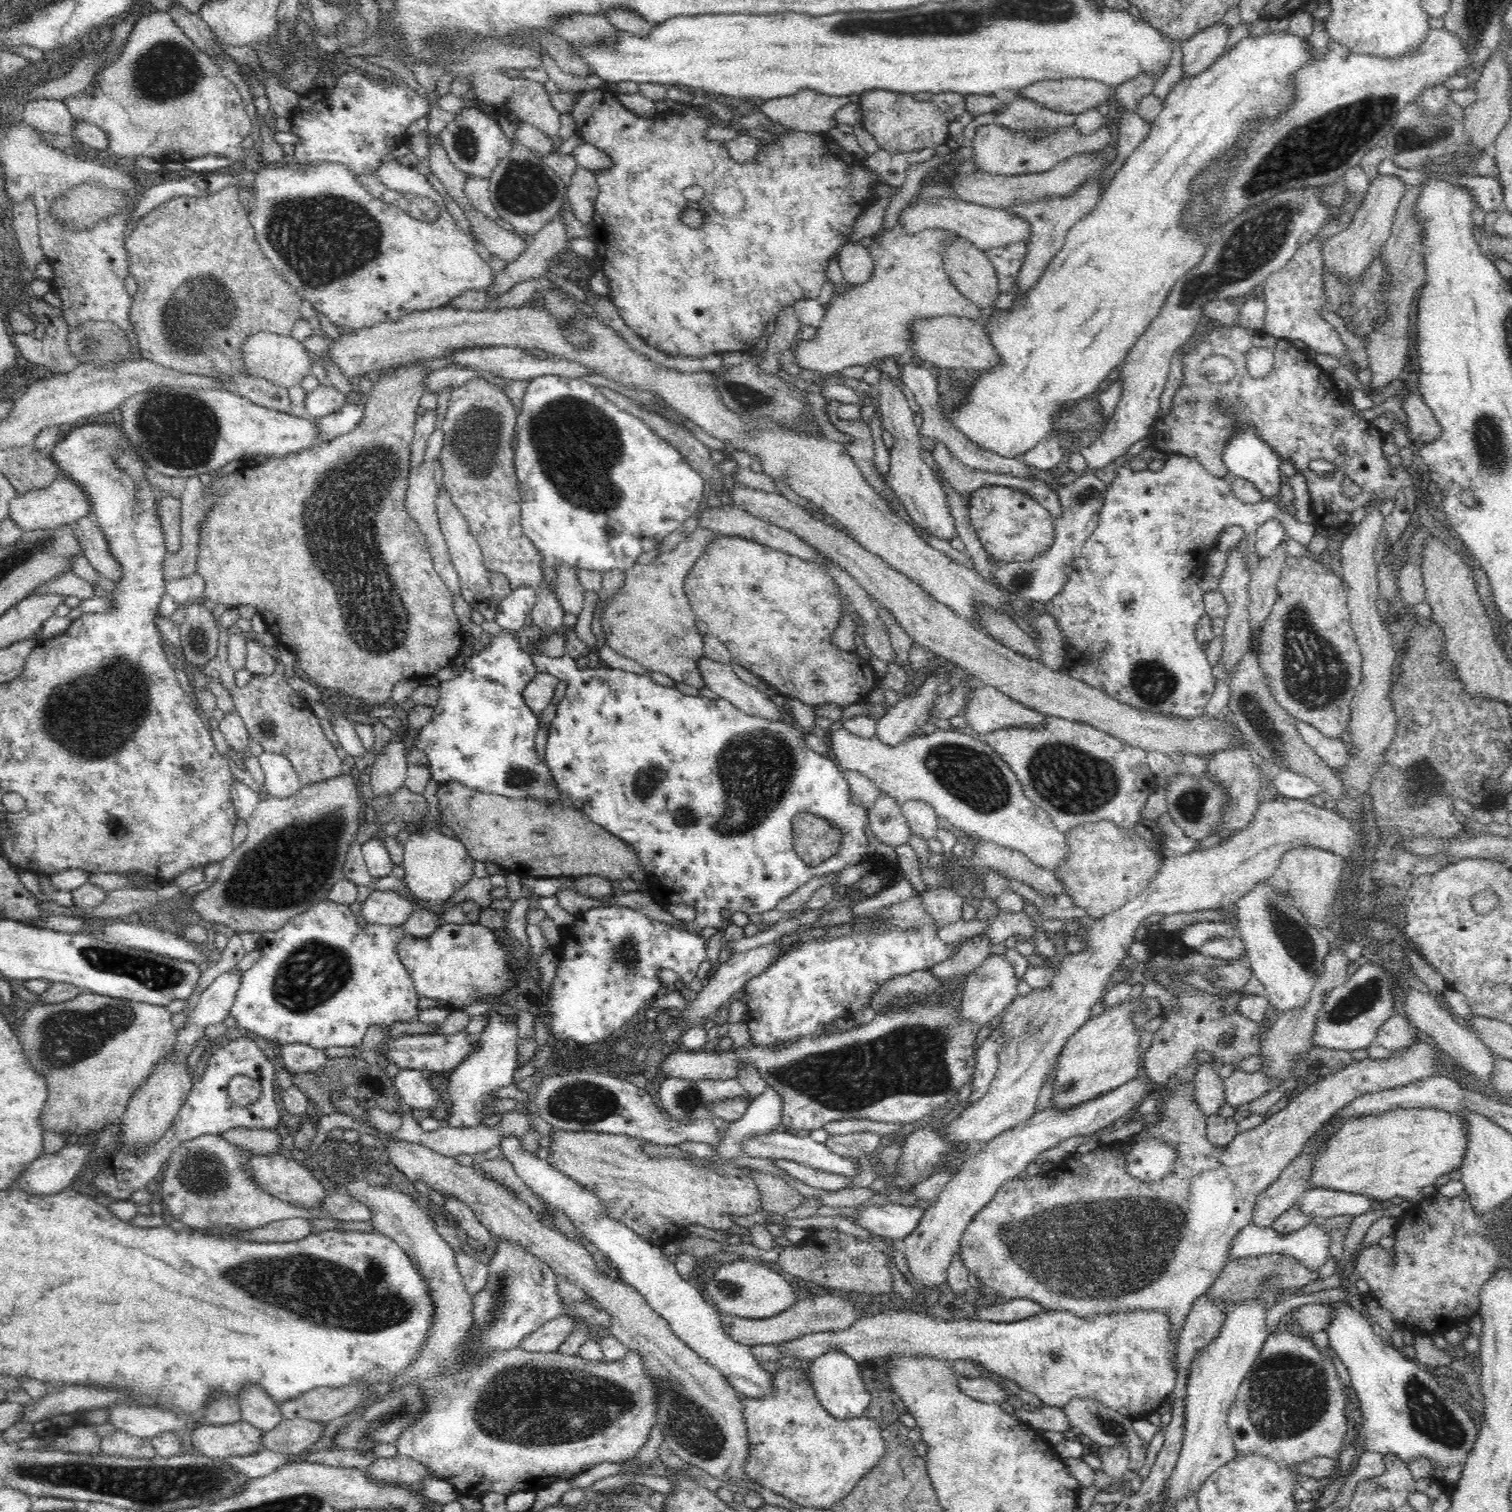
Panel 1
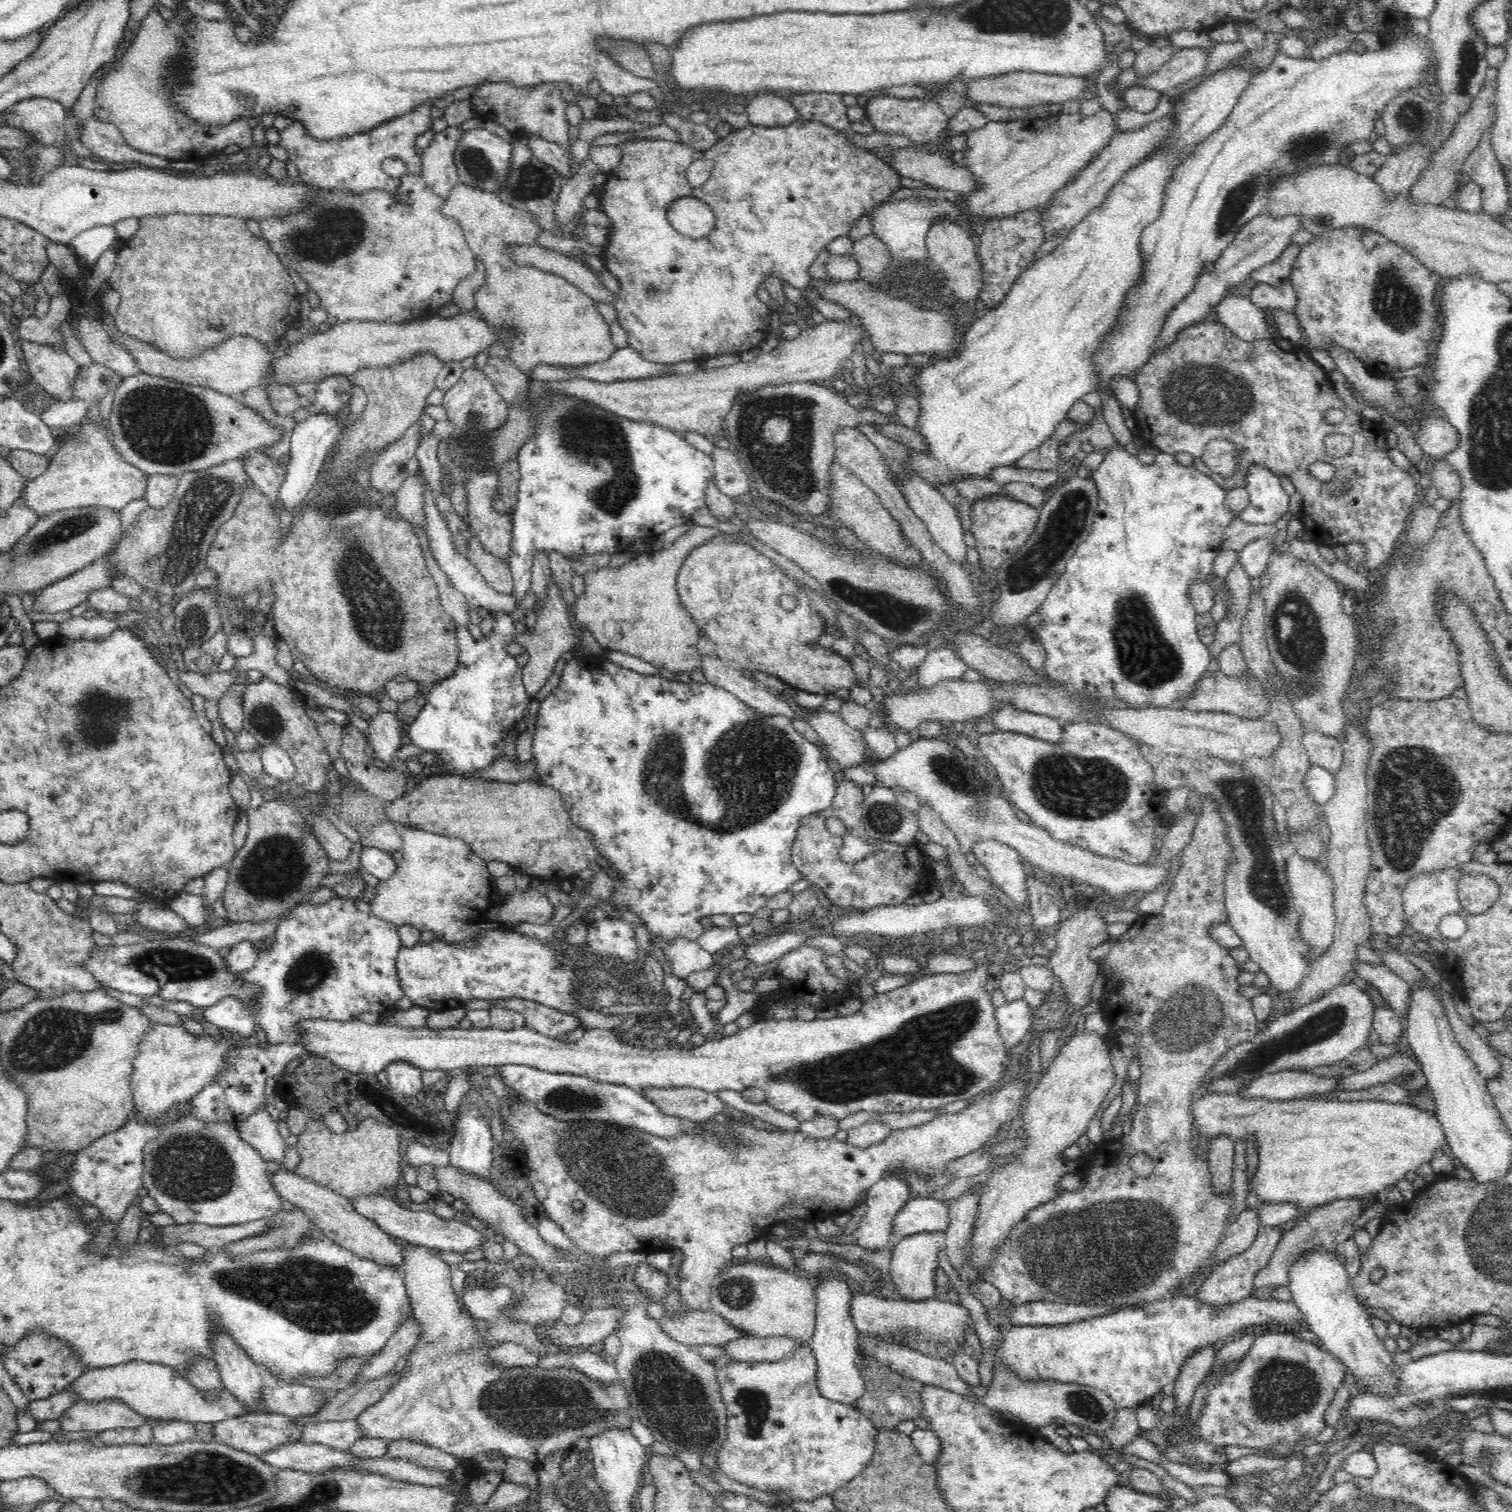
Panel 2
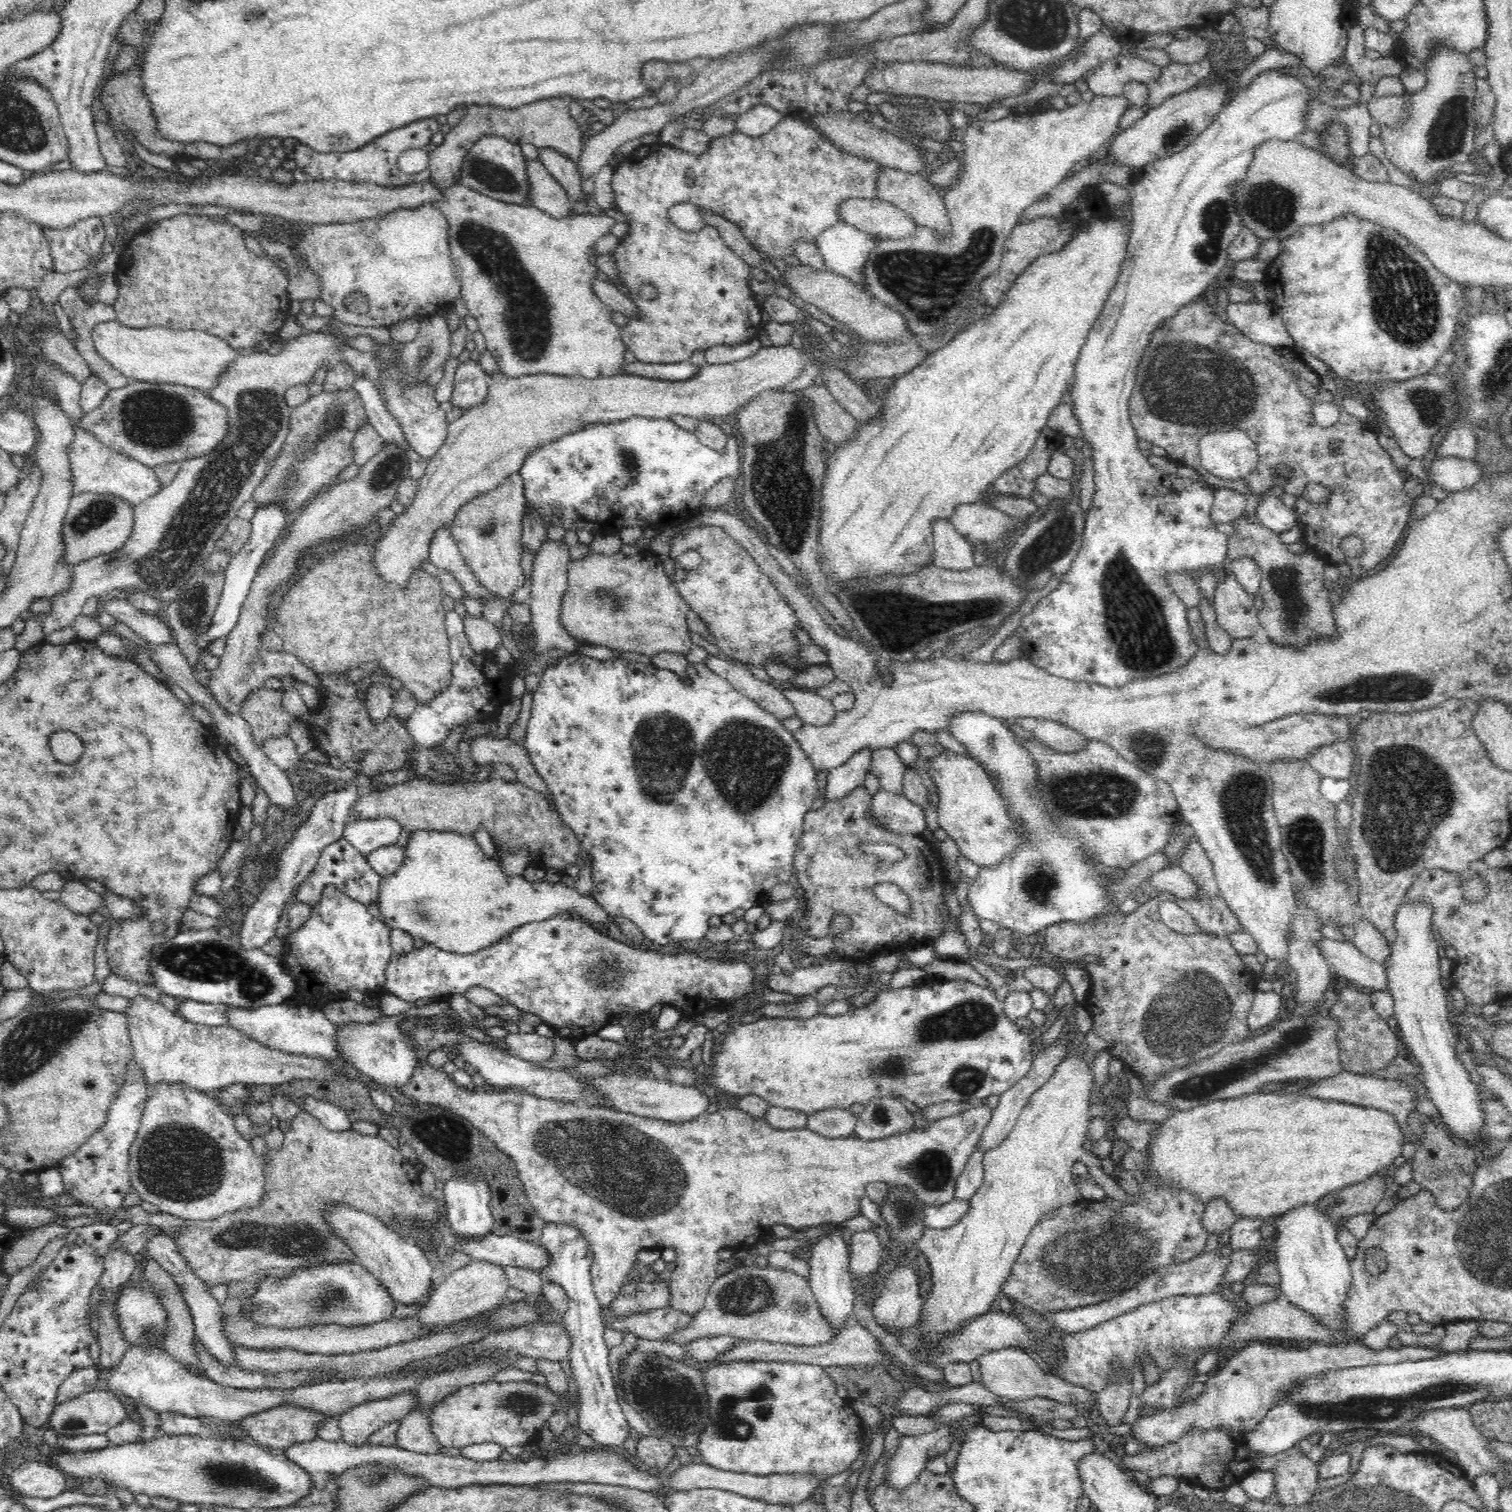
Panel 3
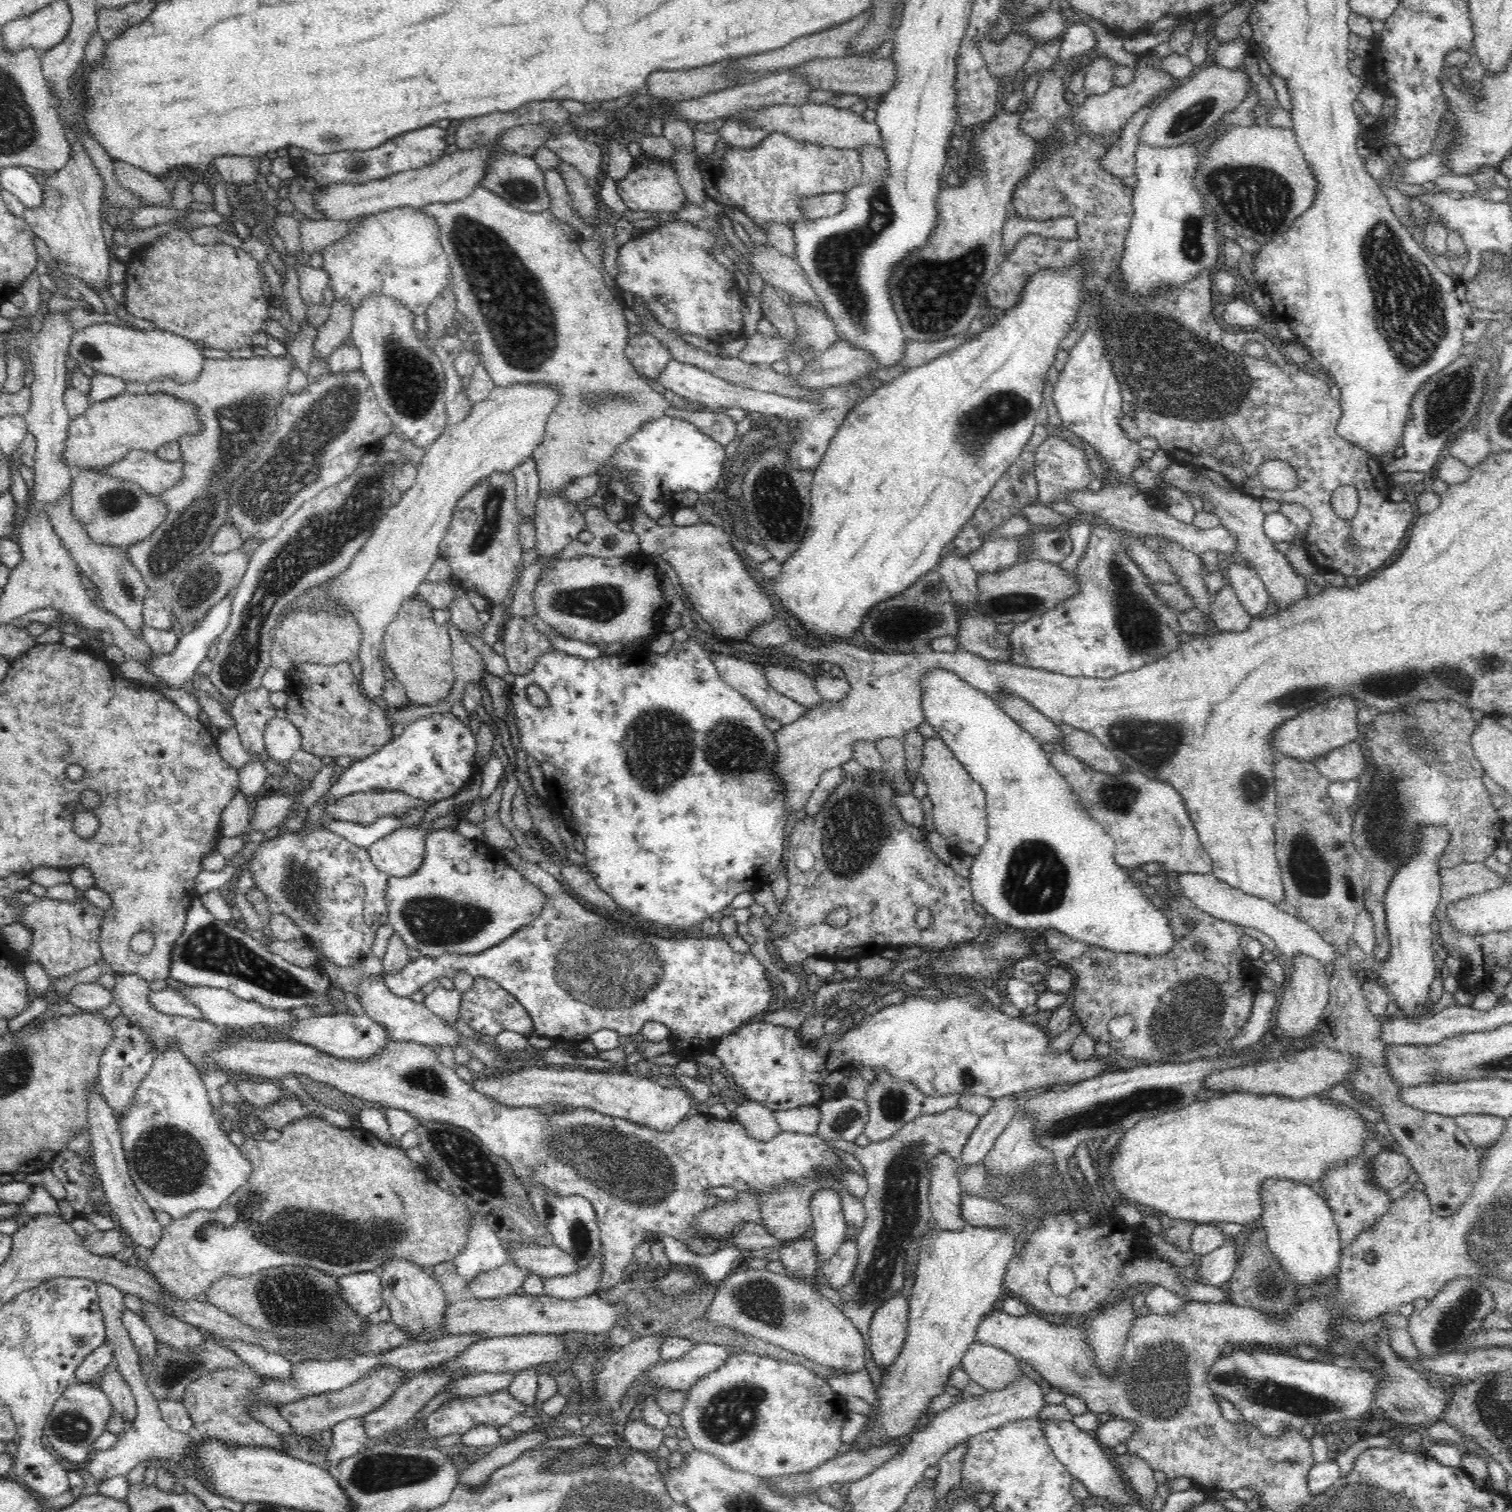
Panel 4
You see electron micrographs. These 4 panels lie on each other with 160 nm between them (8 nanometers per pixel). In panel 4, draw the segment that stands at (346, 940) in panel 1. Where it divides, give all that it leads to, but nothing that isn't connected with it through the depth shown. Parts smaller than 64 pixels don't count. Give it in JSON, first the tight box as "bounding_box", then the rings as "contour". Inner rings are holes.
{"bounding_box":[148,987,205,1020],"contour":[[[166,987],[159,991],[149,990],[148,1001],[150,1005],[167,1015],[185,1016],[192,1020],[205,1020],[202,1011],[192,1003],[190,999],[186,999],[182,993]]]}

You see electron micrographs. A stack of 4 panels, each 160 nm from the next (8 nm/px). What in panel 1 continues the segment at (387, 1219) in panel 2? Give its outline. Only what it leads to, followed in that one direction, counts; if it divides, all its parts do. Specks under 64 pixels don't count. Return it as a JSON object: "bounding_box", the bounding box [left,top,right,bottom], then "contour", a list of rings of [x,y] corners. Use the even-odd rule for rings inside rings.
{"bounding_box":[162,1134,371,1232],"contour":[[[204,1134],[194,1138],[194,1140],[186,1140],[184,1144],[180,1144],[166,1160],[169,1164],[163,1172],[162,1200],[170,1209],[174,1218],[181,1220],[186,1227],[196,1229],[212,1229],[229,1226],[234,1232],[242,1230],[250,1230],[250,1228],[262,1228],[270,1222],[278,1222],[278,1220],[286,1220],[286,1218],[305,1218],[305,1219],[324,1219],[326,1220],[344,1220],[344,1222],[354,1222],[354,1220],[371,1220],[371,1210],[362,1204],[359,1200],[354,1200],[346,1192],[338,1191],[334,1196],[327,1196],[322,1204],[315,1209],[308,1209],[294,1206],[293,1204],[284,1202],[272,1196],[269,1192],[264,1192],[260,1188],[251,1174],[249,1174],[249,1166],[245,1164],[248,1152],[244,1149],[237,1148],[234,1144],[226,1141],[223,1136]]]}

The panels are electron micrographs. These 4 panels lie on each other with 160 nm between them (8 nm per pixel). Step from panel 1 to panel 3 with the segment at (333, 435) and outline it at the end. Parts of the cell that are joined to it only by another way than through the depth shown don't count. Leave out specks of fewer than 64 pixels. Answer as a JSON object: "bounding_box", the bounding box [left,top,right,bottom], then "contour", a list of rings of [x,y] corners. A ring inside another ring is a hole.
{"bounding_box":[196,501,286,652],"contour":[[[270,501],[269,503],[260,505],[253,518],[251,518],[250,523],[252,523],[252,530],[250,532],[250,540],[248,540],[246,546],[244,546],[234,558],[231,558],[227,566],[223,591],[218,606],[216,606],[216,612],[214,612],[214,616],[212,616],[212,622],[210,622],[208,632],[206,632],[206,634],[200,634],[200,636],[196,638],[200,652],[208,650],[209,644],[216,639],[228,636],[236,626],[241,606],[250,592],[258,570],[260,570],[259,566],[262,562],[262,558],[264,558],[264,554],[272,548],[274,540],[278,538],[278,534],[280,534],[285,524],[284,520],[286,520],[284,503],[276,503],[276,501]]]}

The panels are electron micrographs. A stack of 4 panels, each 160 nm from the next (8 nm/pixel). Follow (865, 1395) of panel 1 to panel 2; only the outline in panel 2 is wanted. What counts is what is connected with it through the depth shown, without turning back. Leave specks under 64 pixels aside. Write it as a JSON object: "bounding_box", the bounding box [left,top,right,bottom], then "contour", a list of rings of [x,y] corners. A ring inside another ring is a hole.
{"bounding_box":[810,1272,867,1406],"contour":[[[837,1272],[827,1273],[827,1276],[820,1276],[822,1282],[817,1287],[815,1334],[812,1338],[812,1343],[810,1343],[814,1356],[816,1357],[817,1384],[822,1397],[841,1404],[853,1406],[853,1404],[867,1392],[864,1379],[862,1379],[862,1375],[860,1375],[860,1369],[858,1369],[858,1365],[856,1365],[856,1358],[858,1356],[856,1340],[858,1340],[859,1333],[854,1325],[854,1319],[852,1319],[852,1315],[850,1315],[849,1307],[850,1300],[852,1300],[852,1296],[855,1295],[854,1286],[851,1285],[851,1282],[847,1278],[840,1276]]]}

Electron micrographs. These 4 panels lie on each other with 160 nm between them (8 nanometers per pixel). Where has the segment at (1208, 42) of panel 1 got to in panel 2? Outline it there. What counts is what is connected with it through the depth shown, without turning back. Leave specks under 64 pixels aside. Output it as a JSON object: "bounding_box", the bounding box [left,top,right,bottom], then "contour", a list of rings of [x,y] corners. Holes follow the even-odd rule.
{"bounding_box":[1118,47,1209,94],"contour":[[[1180,47],[1170,60],[1161,66],[1160,70],[1150,76],[1139,76],[1133,67],[1122,69],[1118,74],[1119,88],[1128,90],[1132,87],[1145,87],[1162,94],[1168,88],[1176,88],[1176,86],[1204,74],[1204,70],[1208,66],[1208,58],[1209,54],[1206,49]]]}

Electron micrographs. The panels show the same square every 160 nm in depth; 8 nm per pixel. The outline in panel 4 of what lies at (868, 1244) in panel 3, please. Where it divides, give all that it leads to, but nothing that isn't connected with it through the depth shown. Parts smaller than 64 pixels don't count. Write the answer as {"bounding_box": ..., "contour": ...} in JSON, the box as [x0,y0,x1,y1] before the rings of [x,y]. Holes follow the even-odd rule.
{"bounding_box":[823,1239,859,1290],"contour":[[[848,1239],[841,1247],[836,1257],[831,1259],[823,1269],[828,1286],[835,1290],[847,1286],[854,1277],[859,1262],[859,1251],[856,1241]]]}

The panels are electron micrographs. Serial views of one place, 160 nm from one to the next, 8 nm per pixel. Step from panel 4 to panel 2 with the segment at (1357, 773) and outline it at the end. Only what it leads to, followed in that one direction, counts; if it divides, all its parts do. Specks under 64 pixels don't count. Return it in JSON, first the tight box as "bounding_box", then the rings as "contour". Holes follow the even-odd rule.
{"bounding_box":[1302,728,1343,775],"contour":[[[1307,728],[1302,744],[1308,753],[1311,764],[1321,766],[1332,775],[1338,772],[1343,763],[1341,737],[1326,736],[1318,730]]]}

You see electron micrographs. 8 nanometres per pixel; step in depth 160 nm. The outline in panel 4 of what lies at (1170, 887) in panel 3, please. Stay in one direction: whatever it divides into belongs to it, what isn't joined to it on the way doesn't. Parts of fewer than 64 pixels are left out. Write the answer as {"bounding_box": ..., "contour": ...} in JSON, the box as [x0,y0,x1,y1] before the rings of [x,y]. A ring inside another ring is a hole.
{"bounding_box":[1176,873,1338,965],"contour":[[[1213,873],[1207,875],[1178,874],[1176,881],[1179,884],[1182,897],[1192,901],[1196,910],[1206,912],[1219,920],[1234,925],[1240,924],[1242,927],[1257,929],[1267,934],[1274,940],[1278,950],[1288,957],[1293,958],[1296,953],[1304,953],[1326,965],[1332,965],[1332,962],[1338,958],[1336,947],[1328,941],[1324,941],[1324,937],[1306,922],[1298,919],[1297,916],[1288,914],[1288,912],[1278,910],[1276,905],[1263,898],[1250,896],[1239,888],[1232,888],[1229,884],[1218,880]]]}

